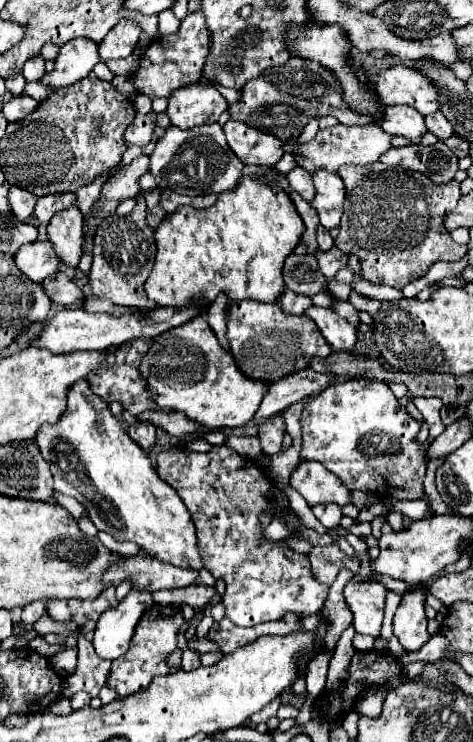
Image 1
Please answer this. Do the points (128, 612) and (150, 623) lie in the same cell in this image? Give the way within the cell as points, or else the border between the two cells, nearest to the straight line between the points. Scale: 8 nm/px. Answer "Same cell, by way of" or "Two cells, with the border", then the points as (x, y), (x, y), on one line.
Two cells, with the border (111, 662), (126, 654), (126, 651), (130, 648), (130, 641), (134, 636), (136, 625), (140, 622), (142, 615), (155, 605)

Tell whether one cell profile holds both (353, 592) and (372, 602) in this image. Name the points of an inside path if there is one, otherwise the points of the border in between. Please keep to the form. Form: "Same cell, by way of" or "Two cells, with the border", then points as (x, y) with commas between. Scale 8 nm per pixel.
Same cell, by way of (363, 596)

